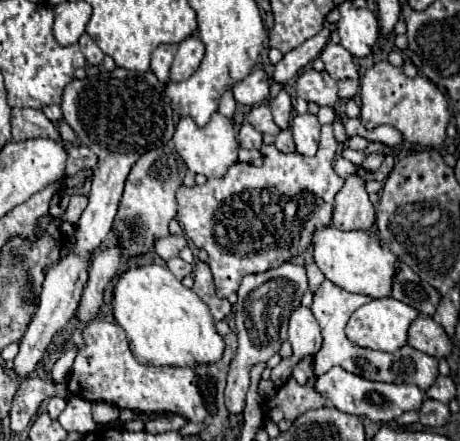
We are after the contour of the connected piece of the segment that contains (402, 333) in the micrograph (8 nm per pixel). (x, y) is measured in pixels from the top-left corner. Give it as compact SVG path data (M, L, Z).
M384 297L384 299L374 299L366 305L362 305L360 309L356 309L346 325L346 337L364 349L374 349L374 351L386 351L386 353L394 353L400 347L406 345L406 337L408 337L408 327L410 323L418 317L418 311L394 297Z

